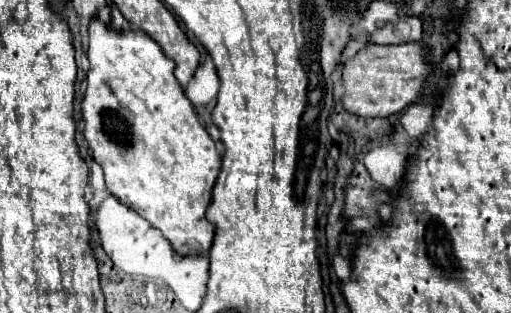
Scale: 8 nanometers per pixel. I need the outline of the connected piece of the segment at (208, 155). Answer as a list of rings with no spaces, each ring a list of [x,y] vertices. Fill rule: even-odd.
[[[101,19],[89,21],[87,57],[87,91],[81,101],[81,115],[85,121],[83,137],[89,143],[93,159],[103,169],[109,193],[159,229],[177,253],[207,253],[215,227],[205,219],[205,209],[211,203],[211,191],[219,175],[221,155],[217,153],[205,127],[199,123],[195,111],[191,111],[193,105],[173,75],[175,63],[171,63],[171,59],[163,55],[161,47],[143,31],[117,31]]]

